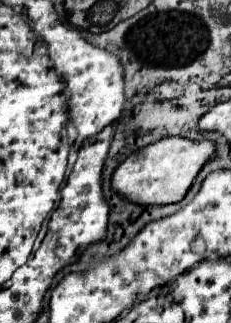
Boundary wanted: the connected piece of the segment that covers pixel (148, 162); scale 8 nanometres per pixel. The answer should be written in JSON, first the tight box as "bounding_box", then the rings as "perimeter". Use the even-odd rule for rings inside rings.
{"bounding_box":[111,137,213,205],"perimeter":[[[163,137],[157,143],[145,145],[131,153],[111,175],[111,187],[113,191],[139,205],[167,205],[183,199],[187,189],[191,187],[195,175],[203,167],[207,159],[213,155],[213,143],[211,141],[187,141],[181,137]]]}

